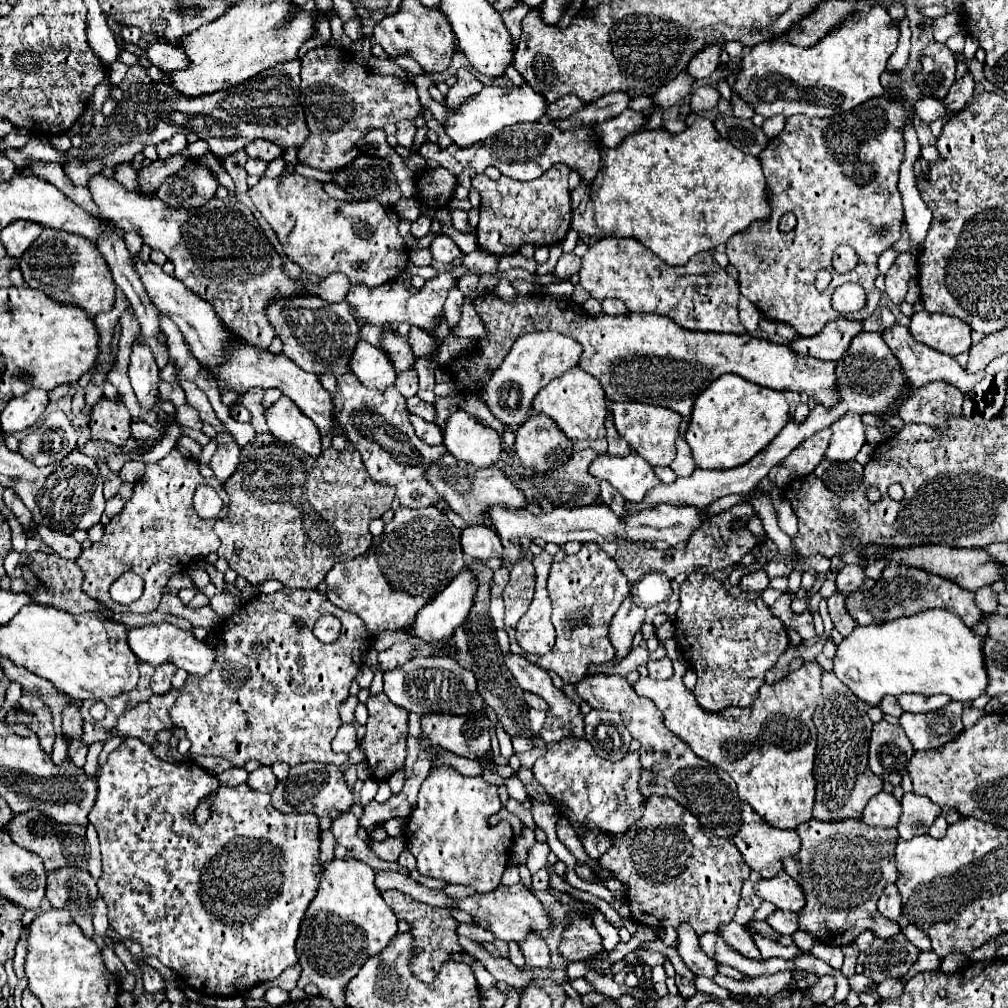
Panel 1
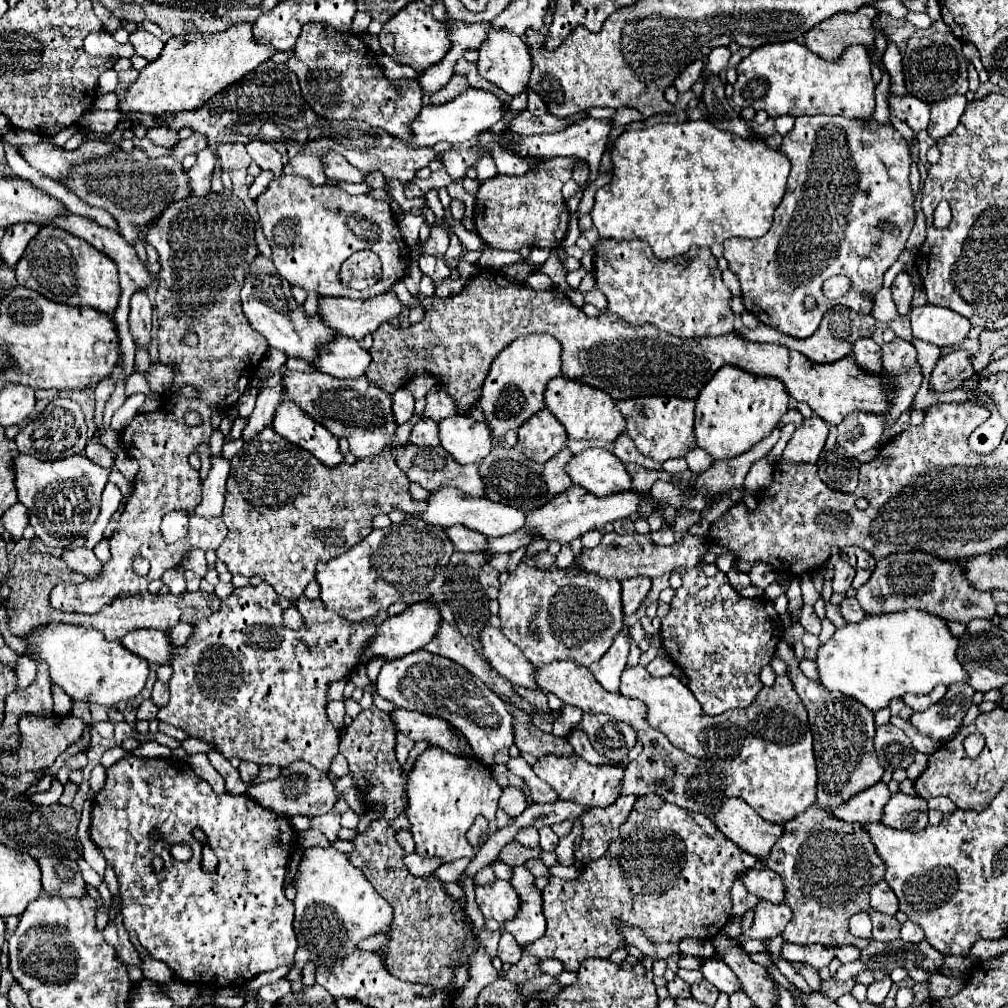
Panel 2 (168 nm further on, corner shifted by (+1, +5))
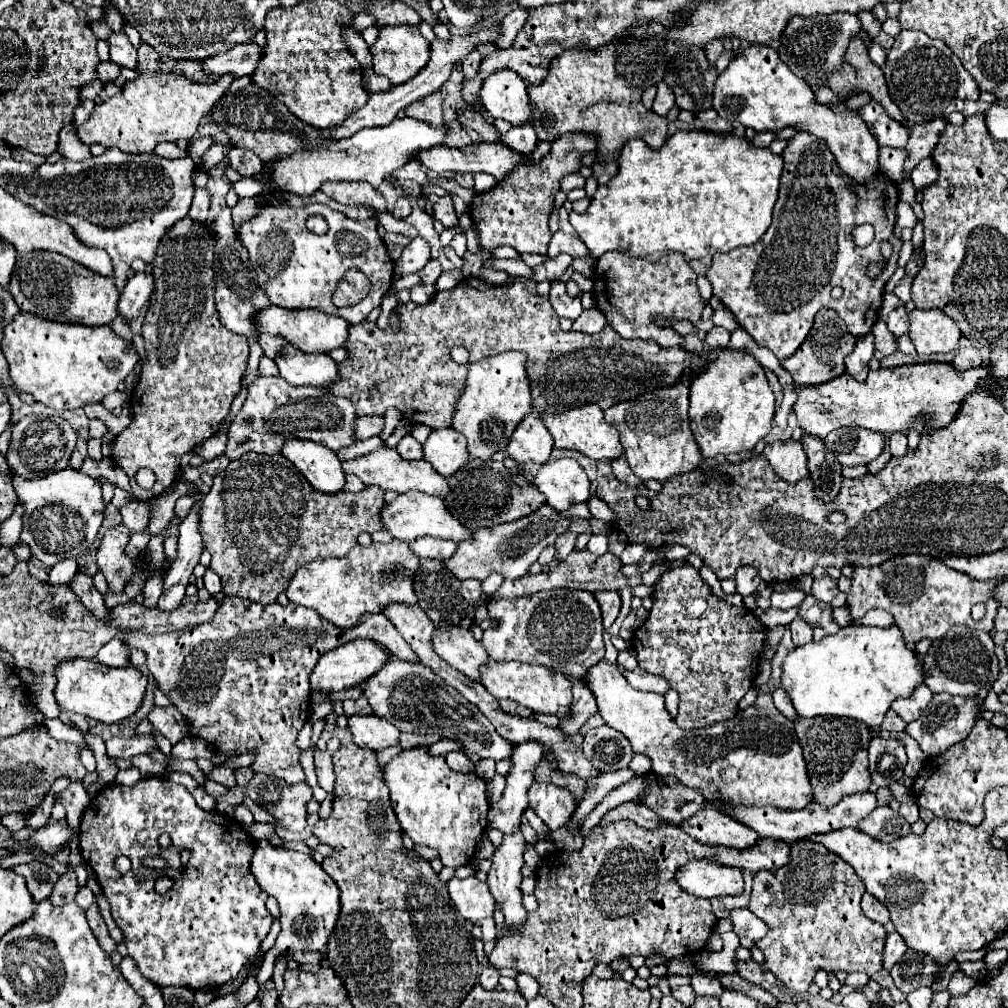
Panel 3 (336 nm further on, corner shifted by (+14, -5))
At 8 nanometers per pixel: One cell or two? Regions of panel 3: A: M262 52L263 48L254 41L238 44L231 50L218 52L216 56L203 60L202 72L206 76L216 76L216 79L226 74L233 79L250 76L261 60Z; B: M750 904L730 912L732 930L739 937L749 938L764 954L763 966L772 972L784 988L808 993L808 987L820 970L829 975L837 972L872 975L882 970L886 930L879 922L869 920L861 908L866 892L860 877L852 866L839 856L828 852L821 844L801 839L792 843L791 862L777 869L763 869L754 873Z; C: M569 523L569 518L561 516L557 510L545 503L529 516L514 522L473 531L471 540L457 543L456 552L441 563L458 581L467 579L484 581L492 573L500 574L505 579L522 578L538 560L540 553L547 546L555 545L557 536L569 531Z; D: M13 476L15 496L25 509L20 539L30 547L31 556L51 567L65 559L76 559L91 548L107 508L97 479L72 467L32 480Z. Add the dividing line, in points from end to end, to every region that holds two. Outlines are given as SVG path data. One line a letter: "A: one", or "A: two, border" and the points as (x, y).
A: one
B: two, border (746, 907), (757, 915), (767, 927), (767, 932), (754, 942)
C: one
D: one

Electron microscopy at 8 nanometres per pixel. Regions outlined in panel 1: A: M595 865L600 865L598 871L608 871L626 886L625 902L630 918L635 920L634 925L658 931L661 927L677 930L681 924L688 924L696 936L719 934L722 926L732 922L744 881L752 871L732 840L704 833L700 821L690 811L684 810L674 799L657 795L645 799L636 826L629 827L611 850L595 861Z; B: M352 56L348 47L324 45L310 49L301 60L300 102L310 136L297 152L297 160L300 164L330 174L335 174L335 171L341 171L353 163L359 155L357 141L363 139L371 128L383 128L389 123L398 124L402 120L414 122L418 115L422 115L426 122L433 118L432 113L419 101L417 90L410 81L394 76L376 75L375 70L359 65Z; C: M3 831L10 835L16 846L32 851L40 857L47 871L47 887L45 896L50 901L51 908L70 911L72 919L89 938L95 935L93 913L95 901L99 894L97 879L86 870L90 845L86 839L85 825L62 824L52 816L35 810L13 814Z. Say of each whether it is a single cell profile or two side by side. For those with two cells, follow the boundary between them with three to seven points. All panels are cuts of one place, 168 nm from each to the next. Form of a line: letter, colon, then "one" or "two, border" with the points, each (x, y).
A: one
B: one
C: two, border (85, 870), (74, 866), (61, 866), (47, 872)

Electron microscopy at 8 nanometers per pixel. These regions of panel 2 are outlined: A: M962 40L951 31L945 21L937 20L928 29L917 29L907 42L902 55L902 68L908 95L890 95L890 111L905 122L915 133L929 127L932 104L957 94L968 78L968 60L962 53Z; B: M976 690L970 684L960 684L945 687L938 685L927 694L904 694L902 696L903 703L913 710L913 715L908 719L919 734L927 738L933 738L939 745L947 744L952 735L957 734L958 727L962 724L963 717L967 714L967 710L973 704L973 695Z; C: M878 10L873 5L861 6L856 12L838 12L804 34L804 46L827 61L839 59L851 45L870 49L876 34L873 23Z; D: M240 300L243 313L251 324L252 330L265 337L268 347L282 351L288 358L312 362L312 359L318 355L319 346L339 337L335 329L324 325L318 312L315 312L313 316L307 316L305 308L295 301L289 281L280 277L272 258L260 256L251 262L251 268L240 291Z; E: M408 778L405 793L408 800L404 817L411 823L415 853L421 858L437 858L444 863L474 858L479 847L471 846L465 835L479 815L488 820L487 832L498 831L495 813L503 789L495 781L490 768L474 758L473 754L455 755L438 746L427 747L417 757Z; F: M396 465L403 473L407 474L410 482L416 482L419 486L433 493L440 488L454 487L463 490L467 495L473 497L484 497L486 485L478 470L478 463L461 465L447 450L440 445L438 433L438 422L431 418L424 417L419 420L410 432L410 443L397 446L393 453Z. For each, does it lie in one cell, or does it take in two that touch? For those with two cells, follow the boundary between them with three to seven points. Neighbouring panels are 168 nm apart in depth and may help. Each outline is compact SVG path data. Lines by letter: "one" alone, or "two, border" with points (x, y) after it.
A: two, border (908, 95), (914, 95), (931, 105)
B: two, border (947, 687), (945, 693), (935, 703), (914, 713)
C: one
D: one
E: one
F: two, border (409, 443), (425, 445), (440, 445)

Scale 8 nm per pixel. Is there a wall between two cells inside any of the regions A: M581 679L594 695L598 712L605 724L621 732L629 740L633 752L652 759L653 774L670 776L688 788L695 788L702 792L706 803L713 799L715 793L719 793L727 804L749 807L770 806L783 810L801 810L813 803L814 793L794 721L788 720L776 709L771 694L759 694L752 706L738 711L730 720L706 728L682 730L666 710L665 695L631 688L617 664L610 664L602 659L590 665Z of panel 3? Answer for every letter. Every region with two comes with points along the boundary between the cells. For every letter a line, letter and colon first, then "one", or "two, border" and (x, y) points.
A: one

